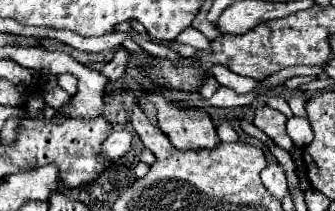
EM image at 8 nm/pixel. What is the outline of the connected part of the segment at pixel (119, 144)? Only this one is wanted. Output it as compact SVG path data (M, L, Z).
M116 127L114 133L102 145L102 157L108 161L118 161L132 145L134 133L130 127Z

